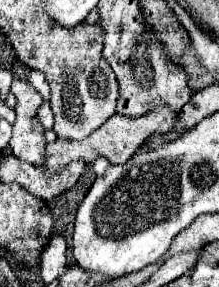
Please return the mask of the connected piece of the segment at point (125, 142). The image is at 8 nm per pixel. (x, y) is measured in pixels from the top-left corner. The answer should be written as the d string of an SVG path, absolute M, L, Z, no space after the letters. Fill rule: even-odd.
M158 106L144 116L138 118L126 118L122 114L114 114L108 122L104 122L96 132L92 132L88 138L76 142L76 140L54 140L46 144L46 168L48 170L60 170L72 160L82 160L86 164L92 164L98 156L108 158L112 164L124 164L152 134L166 134L172 128L176 128L178 112L170 106Z

